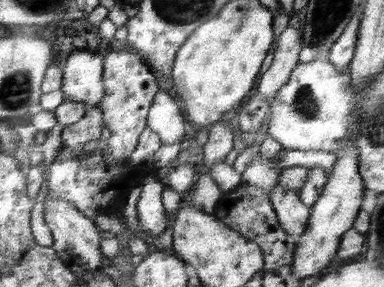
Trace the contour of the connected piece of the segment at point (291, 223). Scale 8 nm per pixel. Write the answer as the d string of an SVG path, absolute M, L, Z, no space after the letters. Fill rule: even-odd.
M278 183L271 192L271 199L283 227L294 237L304 235L313 217L313 207L303 201L300 192L293 188L285 189Z

